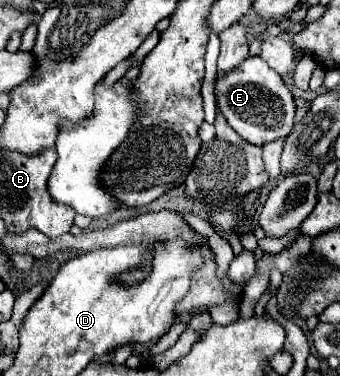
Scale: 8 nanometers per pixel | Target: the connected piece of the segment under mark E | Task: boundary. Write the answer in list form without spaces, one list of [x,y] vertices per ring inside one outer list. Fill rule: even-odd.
[[[249,54],[241,66],[233,68],[233,72],[215,78],[215,102],[217,108],[225,114],[227,124],[249,144],[263,146],[277,138],[289,136],[293,128],[295,116],[295,102],[285,86],[283,78],[273,72],[261,56]]]

